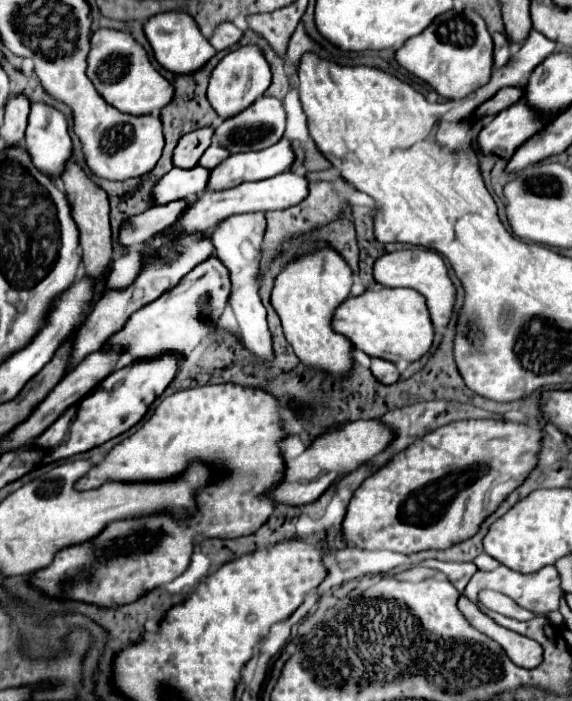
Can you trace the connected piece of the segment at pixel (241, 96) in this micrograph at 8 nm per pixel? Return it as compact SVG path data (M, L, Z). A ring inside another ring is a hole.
M242 46L232 50L230 54L226 54L218 66L212 72L212 80L208 86L208 102L212 104L212 108L216 110L216 114L222 120L228 120L236 114L240 114L244 108L248 108L250 104L254 104L256 98L260 98L268 86L270 86L270 66L264 60L262 52L258 46Z

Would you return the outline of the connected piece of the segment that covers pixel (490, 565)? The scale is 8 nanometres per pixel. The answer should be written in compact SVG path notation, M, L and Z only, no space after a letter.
M480 554L474 558L474 564L478 566L478 570L494 570L500 566L500 562L488 554Z

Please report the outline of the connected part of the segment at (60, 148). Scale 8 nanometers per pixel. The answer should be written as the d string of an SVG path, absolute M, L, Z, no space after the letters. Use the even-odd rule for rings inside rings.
M36 102L32 104L30 110L30 118L28 118L28 130L26 130L26 140L24 140L24 148L32 158L32 164L44 172L46 176L50 176L54 182L60 180L62 172L66 170L66 164L70 160L70 150L72 150L72 142L68 136L68 126L66 126L66 118L62 112Z

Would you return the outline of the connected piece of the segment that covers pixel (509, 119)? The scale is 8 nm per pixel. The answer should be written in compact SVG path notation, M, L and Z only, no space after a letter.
M520 100L496 114L492 120L484 122L476 140L478 152L508 160L520 144L524 144L548 122L550 118L538 116L532 108L528 108L528 104L524 104L524 100Z

